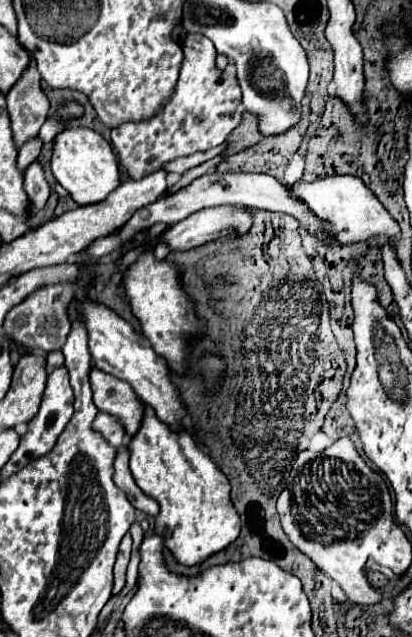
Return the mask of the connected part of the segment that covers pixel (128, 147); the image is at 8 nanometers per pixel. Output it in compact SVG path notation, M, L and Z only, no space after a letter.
M187 33L181 49L185 51L185 61L181 61L181 75L177 79L177 87L173 89L169 103L165 103L165 109L153 115L153 119L143 119L137 123L123 123L111 131L111 143L119 155L119 163L129 171L131 179L141 179L143 175L161 169L163 163L171 159L187 157L193 155L195 151L207 151L211 147L221 145L229 137L229 133L241 123L241 111L237 109L241 103L241 89L235 77L215 67L217 51L213 43L201 33Z

